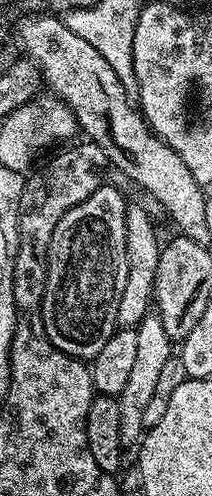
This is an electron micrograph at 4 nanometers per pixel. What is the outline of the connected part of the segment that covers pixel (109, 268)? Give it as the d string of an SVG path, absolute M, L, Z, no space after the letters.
M114 185L98 187L81 205L73 205L57 221L57 229L53 229L53 241L49 245L49 261L47 262L47 280L43 294L43 320L45 333L49 333L49 341L57 345L65 354L75 359L90 361L97 353L101 353L105 341L117 329L117 305L121 301L121 293L125 290L125 213L128 200L123 200L124 192Z

